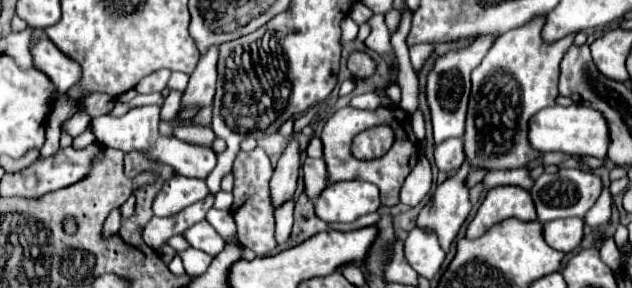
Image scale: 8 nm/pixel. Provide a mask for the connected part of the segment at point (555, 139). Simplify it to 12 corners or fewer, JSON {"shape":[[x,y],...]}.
{"shape":[[553,105],[529,121],[541,153],[605,159],[609,129],[591,107]]}

